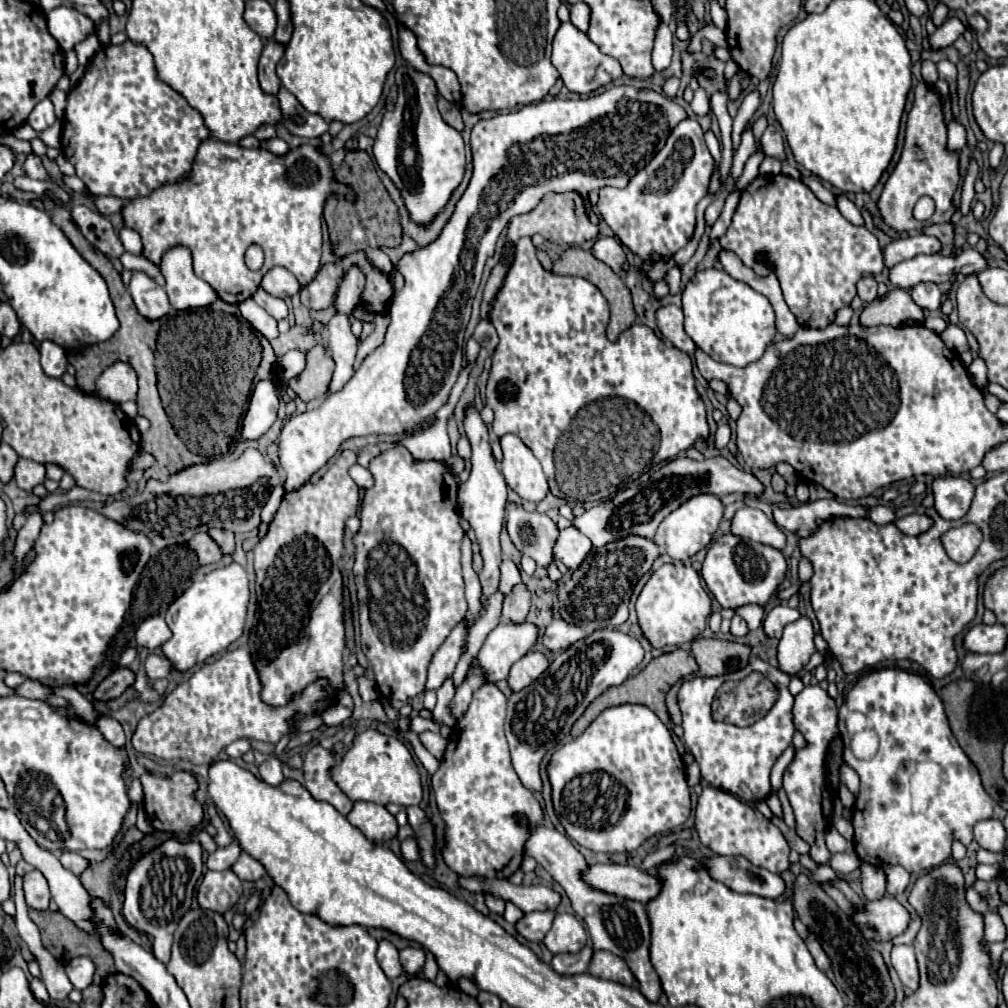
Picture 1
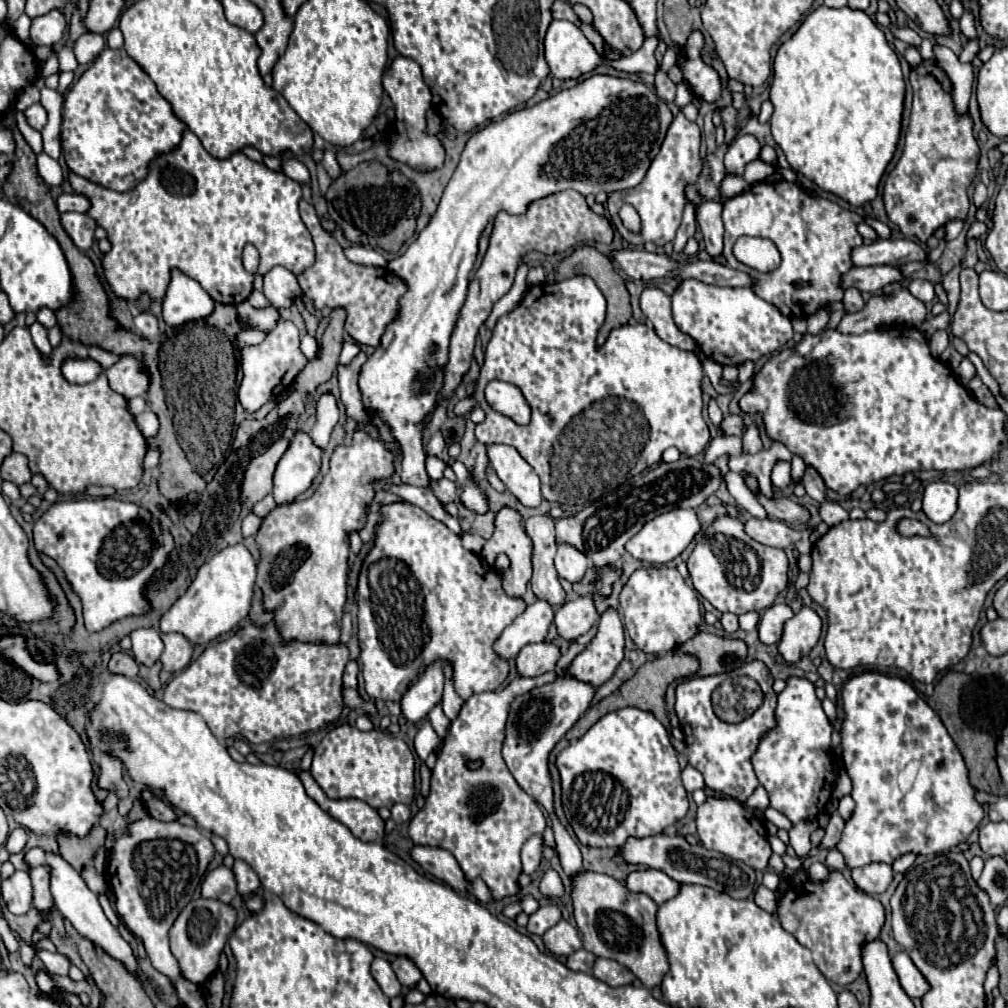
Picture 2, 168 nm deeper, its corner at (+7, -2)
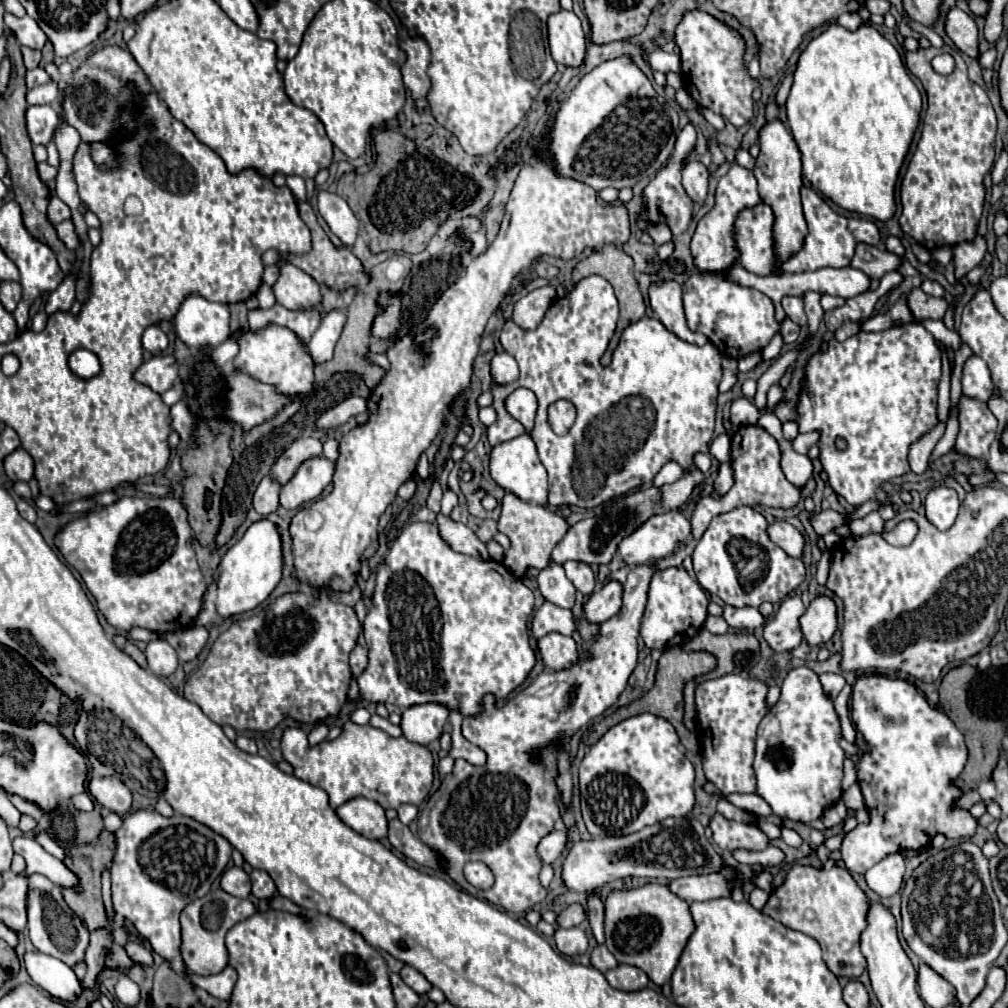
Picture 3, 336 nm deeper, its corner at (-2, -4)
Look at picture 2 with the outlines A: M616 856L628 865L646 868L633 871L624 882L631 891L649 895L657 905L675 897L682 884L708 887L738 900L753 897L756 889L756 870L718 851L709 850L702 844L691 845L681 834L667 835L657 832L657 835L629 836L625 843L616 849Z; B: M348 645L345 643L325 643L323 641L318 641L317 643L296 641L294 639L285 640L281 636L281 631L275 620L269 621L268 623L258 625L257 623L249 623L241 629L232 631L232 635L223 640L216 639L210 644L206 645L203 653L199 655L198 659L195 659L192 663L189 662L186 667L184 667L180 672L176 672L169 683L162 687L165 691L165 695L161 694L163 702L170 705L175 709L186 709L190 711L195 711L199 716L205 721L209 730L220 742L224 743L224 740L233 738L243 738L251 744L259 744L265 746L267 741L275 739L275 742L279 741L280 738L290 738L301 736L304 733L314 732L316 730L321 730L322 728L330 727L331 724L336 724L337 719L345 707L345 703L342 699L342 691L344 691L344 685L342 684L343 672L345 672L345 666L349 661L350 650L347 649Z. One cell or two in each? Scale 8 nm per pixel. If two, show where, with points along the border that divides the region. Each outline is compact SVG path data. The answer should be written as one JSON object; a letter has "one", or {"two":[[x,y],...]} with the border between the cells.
{"A":{"two":[[646,868],[650,867],[660,870],[682,883]]},"B":"one"}

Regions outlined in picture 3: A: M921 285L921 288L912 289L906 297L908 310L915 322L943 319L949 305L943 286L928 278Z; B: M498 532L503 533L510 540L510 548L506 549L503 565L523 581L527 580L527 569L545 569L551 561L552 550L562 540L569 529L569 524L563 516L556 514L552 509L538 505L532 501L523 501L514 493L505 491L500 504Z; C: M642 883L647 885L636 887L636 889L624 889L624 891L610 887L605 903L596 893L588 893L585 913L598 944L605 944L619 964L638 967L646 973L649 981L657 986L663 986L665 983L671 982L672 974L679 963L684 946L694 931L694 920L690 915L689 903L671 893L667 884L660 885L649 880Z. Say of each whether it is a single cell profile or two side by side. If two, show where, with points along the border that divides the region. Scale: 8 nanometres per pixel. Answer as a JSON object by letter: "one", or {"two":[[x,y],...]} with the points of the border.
{"A":{"two":[[920,288],[932,296],[945,298]]},"B":"one","C":{"two":[[603,903],[603,923],[605,943]]}}

